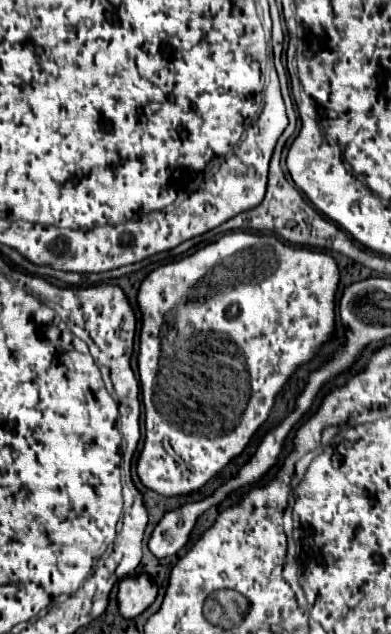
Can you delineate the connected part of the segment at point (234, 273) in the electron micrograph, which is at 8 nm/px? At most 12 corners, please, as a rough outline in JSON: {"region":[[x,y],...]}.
{"region":[[231,232],[139,288],[141,482],[205,486],[335,328],[335,260]]}

